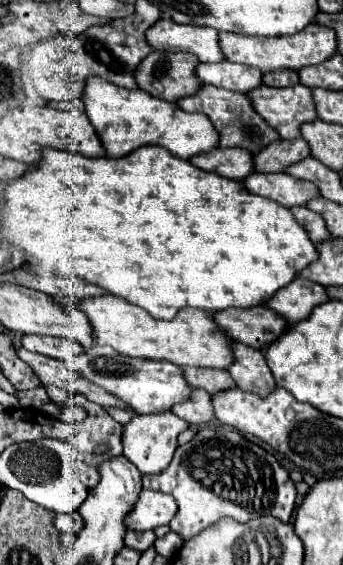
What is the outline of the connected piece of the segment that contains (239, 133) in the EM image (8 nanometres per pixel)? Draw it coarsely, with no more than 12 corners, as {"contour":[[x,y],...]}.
{"contour":[[200,85],[178,99],[208,115],[220,147],[254,153],[280,135],[244,93]]}

